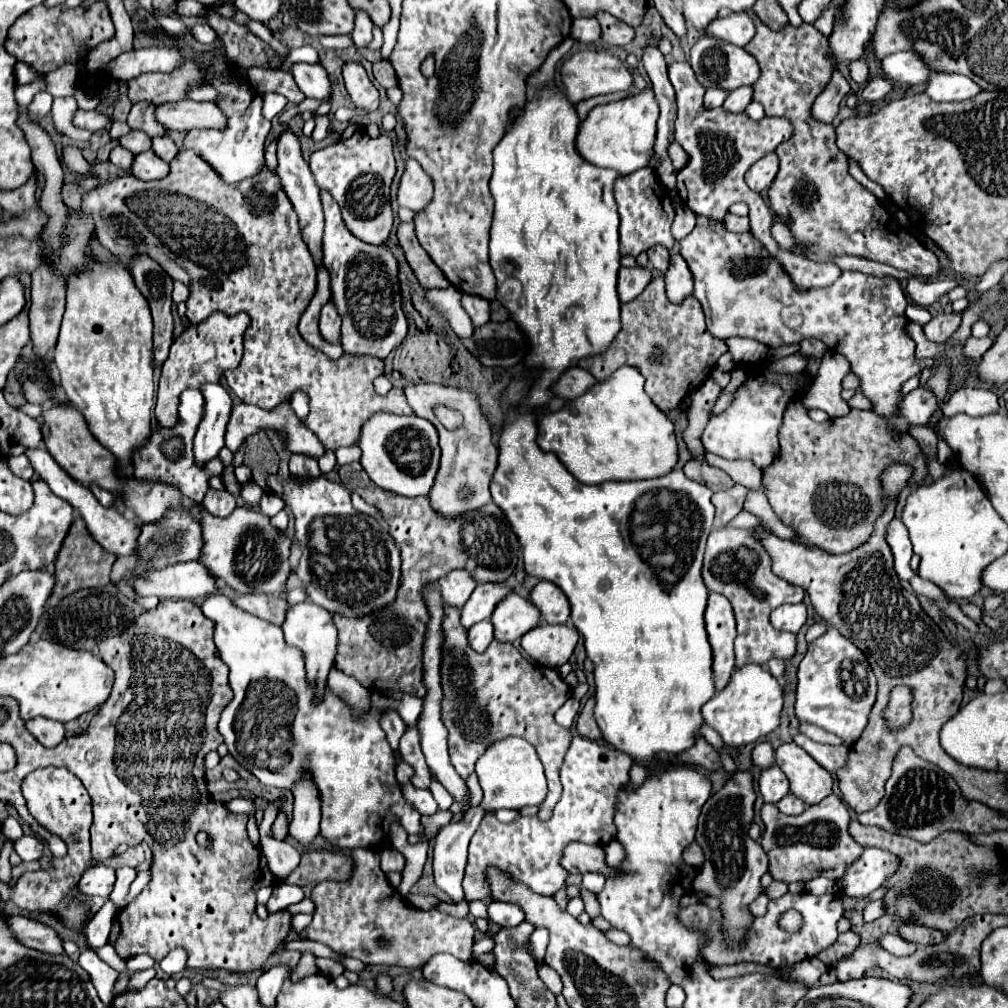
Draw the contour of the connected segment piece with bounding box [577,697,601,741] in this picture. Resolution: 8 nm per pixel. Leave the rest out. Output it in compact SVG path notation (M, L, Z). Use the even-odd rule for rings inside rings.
M591 697L591 699L585 703L585 707L581 709L579 717L577 717L577 731L579 731L579 735L583 735L583 737L587 737L587 739L601 741L601 731L599 731L595 719L593 719L593 705L595 705L595 701L593 701L593 697Z

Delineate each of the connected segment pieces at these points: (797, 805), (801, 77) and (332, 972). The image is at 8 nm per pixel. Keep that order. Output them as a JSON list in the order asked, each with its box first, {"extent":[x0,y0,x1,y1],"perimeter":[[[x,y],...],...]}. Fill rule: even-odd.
[{"extent":[777,793,807,815],"perimeter":[[[789,793],[787,797],[783,797],[777,807],[785,813],[785,815],[801,815],[805,809],[807,809],[807,803],[801,801],[799,797],[795,797],[793,793]]]},{"extent":[745,11,941,277],"perimeter":[[[747,11],[747,13],[757,19],[757,35],[749,45],[745,45],[745,49],[751,55],[755,55],[757,61],[761,63],[761,77],[753,85],[755,89],[753,101],[765,107],[767,117],[787,117],[795,127],[793,137],[781,143],[775,151],[781,161],[781,167],[769,189],[769,201],[773,211],[789,225],[789,229],[793,231],[799,243],[809,245],[807,257],[813,261],[829,261],[833,255],[855,255],[855,257],[865,257],[871,261],[891,265],[915,277],[935,275],[941,269],[937,255],[929,251],[923,243],[919,243],[913,235],[909,235],[907,231],[901,231],[897,221],[887,213],[887,209],[877,201],[877,197],[849,175],[847,155],[839,151],[839,147],[835,145],[835,127],[819,123],[811,117],[811,105],[815,97],[825,89],[833,73],[829,39],[823,33],[819,33],[813,25],[807,25],[807,23],[803,23],[799,29],[789,25],[785,27],[785,31],[773,31],[767,25],[763,25],[753,11]]]},{"extent":[316,958,345,979],"perimeter":[[[316,958],[316,965],[320,973],[332,979],[342,975],[345,971],[340,962],[328,958]]]}]

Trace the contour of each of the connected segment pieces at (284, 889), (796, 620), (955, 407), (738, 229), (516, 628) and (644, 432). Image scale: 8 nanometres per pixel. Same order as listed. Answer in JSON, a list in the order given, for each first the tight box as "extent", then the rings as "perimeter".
[{"extent":[267,883,305,913],"perimeter":[[[279,883],[273,887],[273,895],[267,903],[269,913],[277,913],[281,909],[287,909],[289,905],[295,905],[299,901],[303,901],[305,893],[301,885],[289,885],[289,883]]]},{"extent":[771,603,807,633],"perimeter":[[[803,603],[779,605],[771,613],[771,625],[779,631],[789,631],[789,633],[797,633],[803,627],[805,619],[807,619],[807,611],[805,611]]]},{"extent":[942,387,999,417],"perimeter":[[[963,387],[951,399],[942,405],[945,417],[953,417],[957,413],[965,413],[971,417],[981,417],[987,413],[995,413],[999,409],[997,395],[991,389],[983,387]]]},{"extent":[723,213,749,233],"perimeter":[[[727,213],[725,219],[723,219],[725,227],[729,231],[735,231],[735,233],[743,233],[743,231],[749,231],[749,219],[747,217],[739,217],[739,215],[733,215],[733,213]]]},{"extent":[491,593,541,643],"perimeter":[[[513,593],[497,605],[497,609],[491,615],[491,621],[495,627],[495,639],[511,643],[535,625],[539,625],[541,613],[529,599]]]},{"extent":[537,365,677,485],"perimeter":[[[625,365],[609,379],[595,383],[581,397],[567,401],[561,411],[547,413],[537,421],[537,444],[543,451],[553,451],[567,465],[567,469],[585,485],[599,485],[605,481],[633,481],[667,475],[677,463],[677,441],[673,423],[643,391],[643,375]]]}]

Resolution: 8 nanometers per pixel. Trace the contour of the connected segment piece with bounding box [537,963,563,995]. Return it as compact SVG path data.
M539 963L537 965L537 973L539 973L539 979L547 985L547 989L551 991L551 993L561 993L562 992L562 982L557 973L553 971L553 969L549 969L545 963Z

